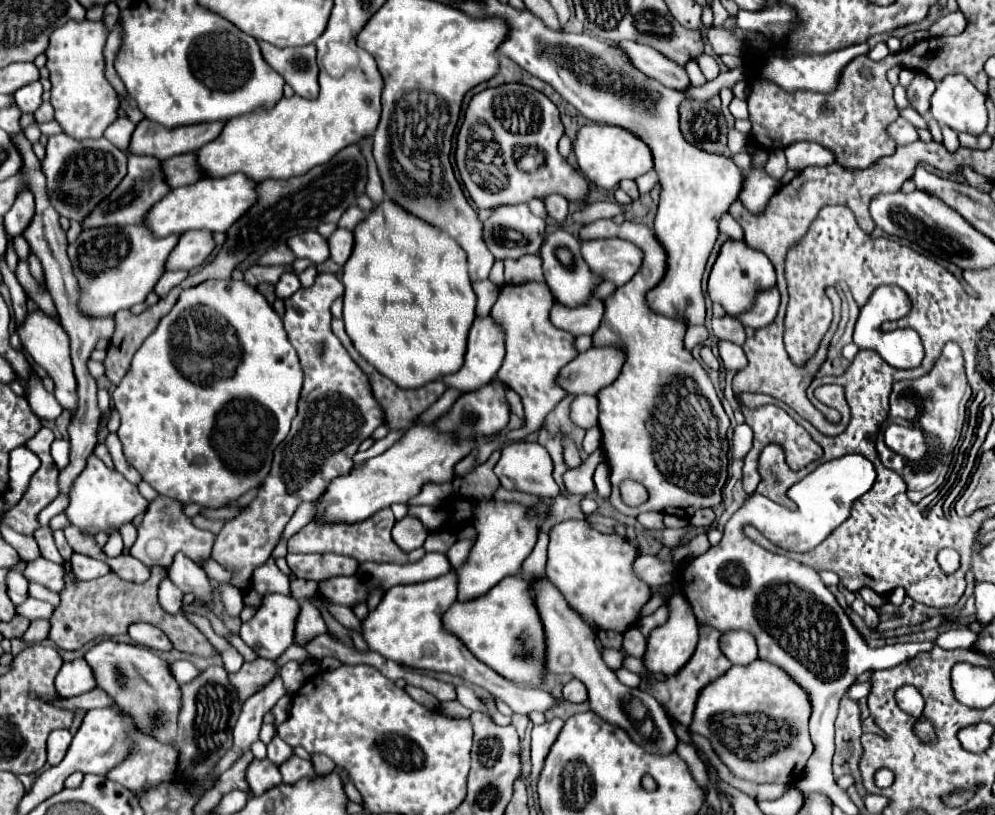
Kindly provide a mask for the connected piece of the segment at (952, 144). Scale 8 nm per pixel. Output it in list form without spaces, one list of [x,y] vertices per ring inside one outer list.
[[[941,126],[941,132],[943,132],[943,144],[949,152],[957,150],[959,148],[959,140],[957,140],[957,132],[951,130],[949,126]]]

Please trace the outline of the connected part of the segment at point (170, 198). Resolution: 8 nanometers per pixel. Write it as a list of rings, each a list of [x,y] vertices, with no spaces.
[[[231,174],[223,178],[203,178],[191,186],[171,190],[161,202],[157,202],[145,218],[145,224],[155,232],[155,236],[163,238],[169,234],[181,234],[187,230],[213,230],[227,232],[231,222],[237,222],[251,206],[255,206],[255,180],[245,174]]]

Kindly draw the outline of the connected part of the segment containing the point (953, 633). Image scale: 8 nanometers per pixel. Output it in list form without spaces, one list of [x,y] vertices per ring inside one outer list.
[[[961,628],[961,630],[947,630],[943,634],[939,634],[937,638],[937,646],[939,648],[971,648],[975,644],[975,638],[979,634],[969,630],[969,628]]]

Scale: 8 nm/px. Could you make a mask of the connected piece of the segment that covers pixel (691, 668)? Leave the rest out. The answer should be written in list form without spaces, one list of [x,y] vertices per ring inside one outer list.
[[[699,626],[699,644],[697,644],[697,650],[693,654],[693,658],[687,662],[687,666],[675,674],[675,676],[669,676],[667,682],[653,682],[651,686],[647,686],[645,682],[641,682],[641,690],[653,694],[663,706],[669,708],[669,712],[673,712],[673,716],[683,724],[683,726],[689,726],[691,720],[693,720],[693,710],[695,710],[695,702],[697,702],[697,696],[699,692],[709,684],[713,682],[715,678],[723,676],[733,664],[727,660],[727,656],[723,656],[721,648],[719,648],[719,636],[721,632],[715,630],[713,626]]]

